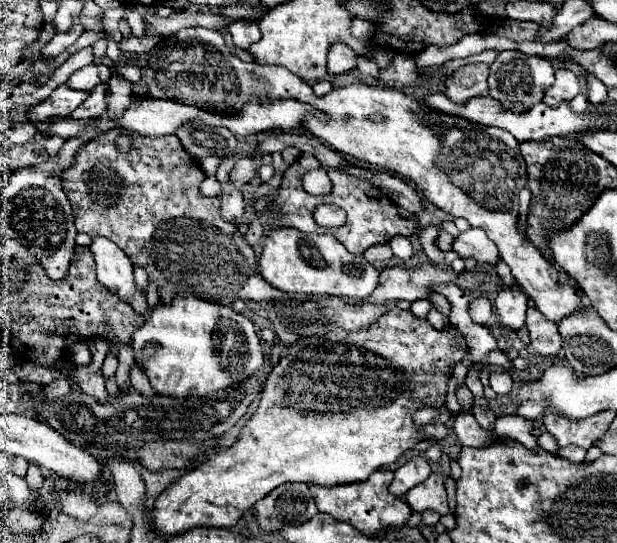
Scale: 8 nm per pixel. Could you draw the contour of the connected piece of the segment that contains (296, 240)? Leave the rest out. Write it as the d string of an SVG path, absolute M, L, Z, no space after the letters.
M295 228L267 230L265 246L259 258L259 272L265 280L285 294L339 296L363 300L379 286L381 272L363 256L353 256L331 234L303 234Z

